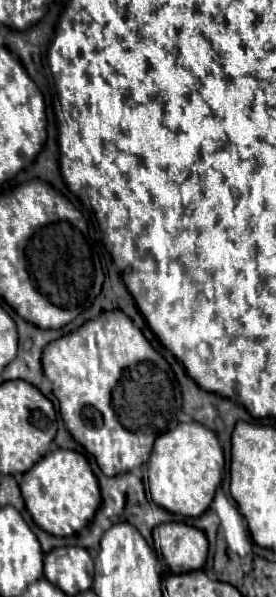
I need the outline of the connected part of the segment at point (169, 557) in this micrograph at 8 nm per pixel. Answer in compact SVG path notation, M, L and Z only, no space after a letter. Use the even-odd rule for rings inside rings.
M164 522L156 528L162 540L162 558L174 574L200 570L208 556L208 540L202 530L184 522Z

